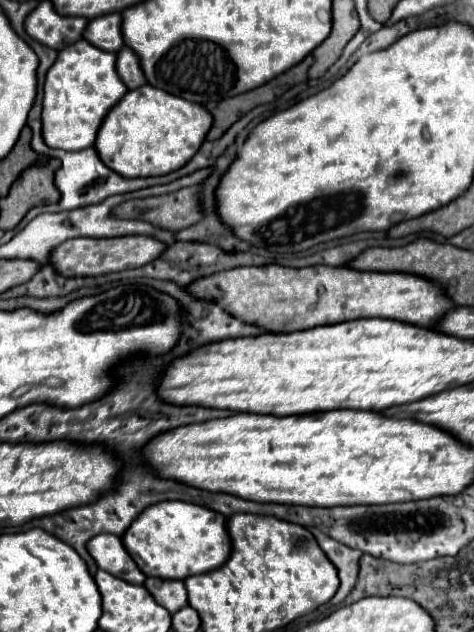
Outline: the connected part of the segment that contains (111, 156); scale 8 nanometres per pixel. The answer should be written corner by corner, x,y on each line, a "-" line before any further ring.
144,84
124,98
106,114
100,124
94,148
122,176
162,176
182,168
200,148
212,126
212,114
202,104
180,100
160,88

